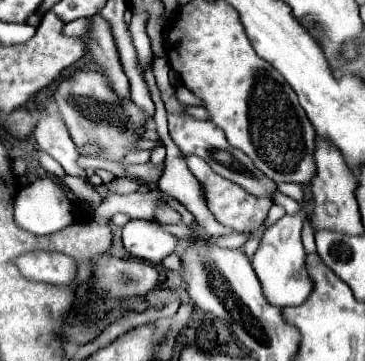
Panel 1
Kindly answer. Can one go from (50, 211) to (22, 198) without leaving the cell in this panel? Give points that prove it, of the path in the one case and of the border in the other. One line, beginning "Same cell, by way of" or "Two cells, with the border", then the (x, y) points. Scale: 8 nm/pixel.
Same cell, by way of (36, 205)

